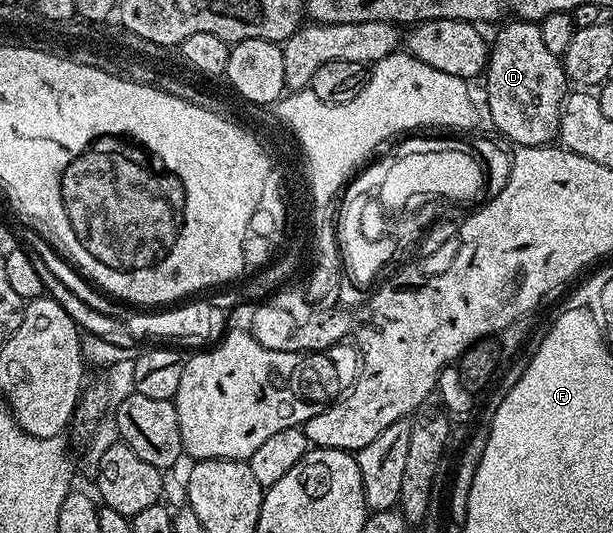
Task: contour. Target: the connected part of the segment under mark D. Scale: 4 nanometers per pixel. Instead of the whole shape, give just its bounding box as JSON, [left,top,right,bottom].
[484,40,568,147]

